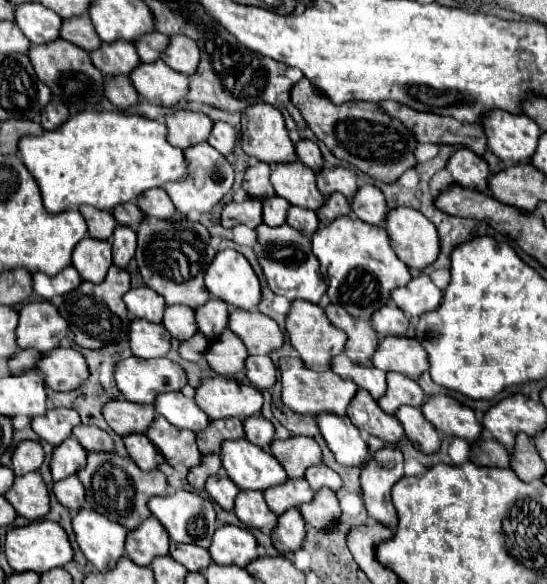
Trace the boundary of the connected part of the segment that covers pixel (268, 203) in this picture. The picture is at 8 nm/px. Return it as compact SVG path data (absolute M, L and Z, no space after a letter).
M272 196L272 198L264 198L262 200L264 210L262 210L262 218L268 226L282 226L286 222L286 214L288 214L288 202L280 196Z

